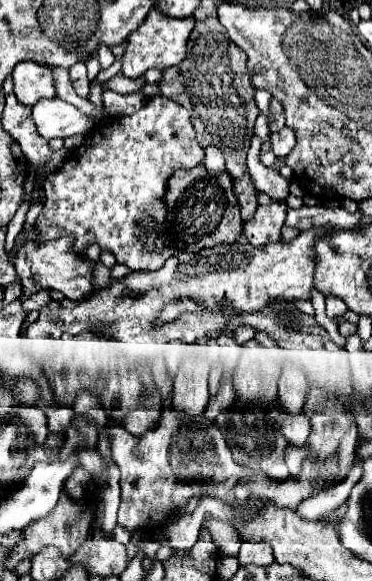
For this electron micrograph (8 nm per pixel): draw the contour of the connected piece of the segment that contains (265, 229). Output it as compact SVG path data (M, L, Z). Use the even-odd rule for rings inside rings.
M259 193L259 207L255 219L245 225L245 237L251 245L277 243L281 239L281 229L285 223L287 203L273 201L269 195Z

